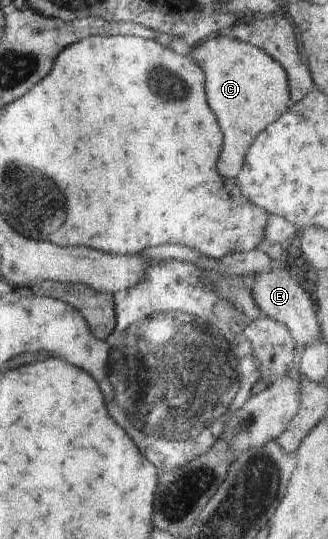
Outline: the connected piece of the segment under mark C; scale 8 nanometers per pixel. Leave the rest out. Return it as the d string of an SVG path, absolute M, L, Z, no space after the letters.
M227 33L214 35L191 50L190 57L197 59L199 67L207 73L209 107L217 115L223 129L225 143L217 169L223 177L238 176L251 143L271 123L274 123L291 106L288 76L267 53L255 45L238 41Z

